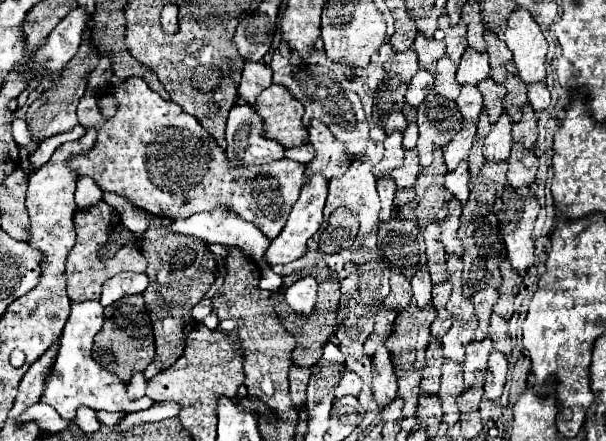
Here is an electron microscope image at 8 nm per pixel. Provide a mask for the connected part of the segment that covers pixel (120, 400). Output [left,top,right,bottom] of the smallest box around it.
[39,300,154,418]

